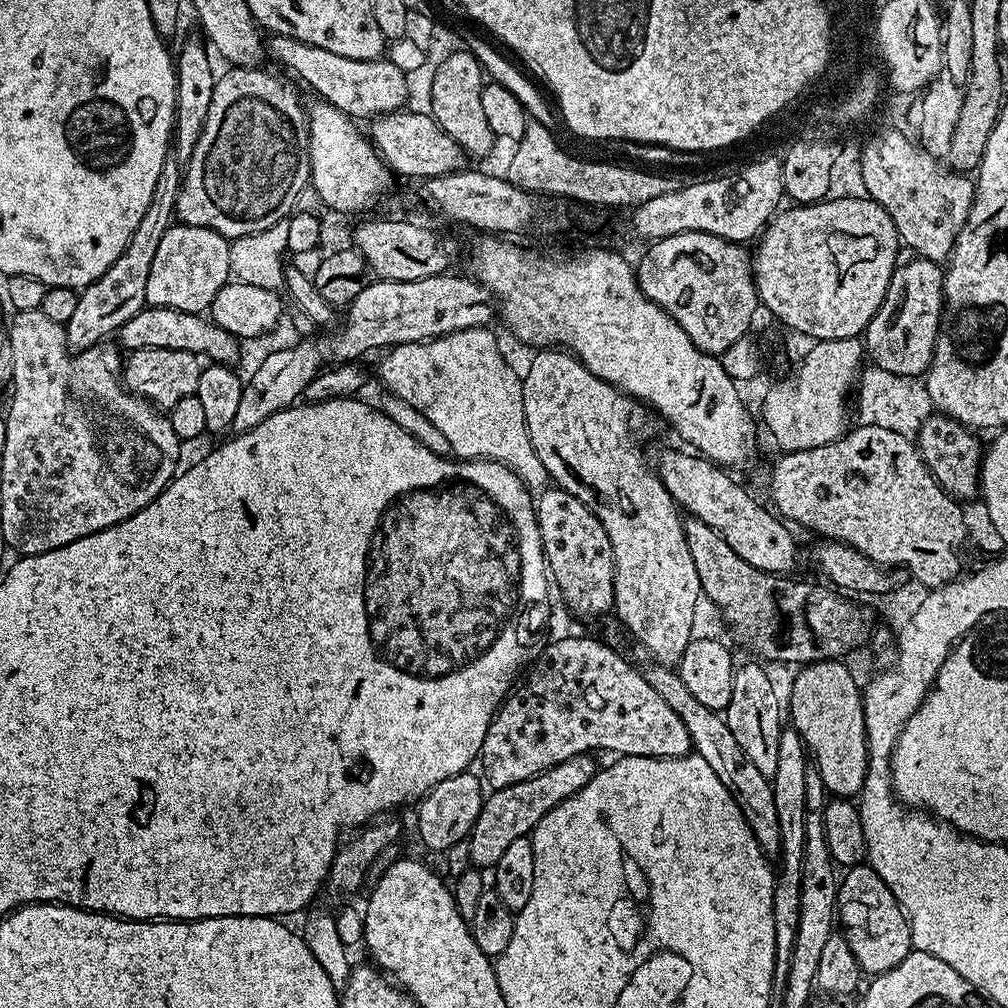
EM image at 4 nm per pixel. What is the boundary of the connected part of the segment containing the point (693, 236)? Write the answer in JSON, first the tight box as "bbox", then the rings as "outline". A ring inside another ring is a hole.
{"bbox":[634,232,758,358],"outline":[[[683,232],[674,234],[670,238],[651,241],[648,248],[640,256],[640,261],[635,261],[634,271],[636,281],[646,294],[666,314],[674,318],[674,322],[685,326],[696,324],[694,339],[696,348],[706,354],[720,358],[724,351],[729,350],[734,342],[747,337],[758,309],[756,295],[756,282],[754,279],[754,260],[743,243],[734,240],[723,240],[720,236],[706,234],[705,232]]]}

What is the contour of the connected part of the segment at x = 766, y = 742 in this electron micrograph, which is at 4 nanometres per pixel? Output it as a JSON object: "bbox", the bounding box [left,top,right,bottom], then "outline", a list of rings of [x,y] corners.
{"bbox":[726,663,782,777],"outline":[[[763,663],[744,664],[732,673],[732,689],[730,702],[726,709],[726,719],[730,726],[730,734],[738,741],[738,746],[746,750],[746,758],[758,766],[762,775],[771,777],[778,766],[778,738],[782,721],[782,700],[776,697],[776,688],[768,677],[768,672]]]}

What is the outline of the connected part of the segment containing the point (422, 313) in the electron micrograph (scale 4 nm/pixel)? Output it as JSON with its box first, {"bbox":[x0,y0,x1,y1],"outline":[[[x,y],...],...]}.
{"bbox":[231,274,494,434],"outline":[[[441,274],[422,278],[414,282],[398,282],[397,280],[373,279],[365,284],[362,294],[354,298],[351,304],[347,305],[344,316],[344,325],[341,328],[333,327],[331,330],[324,330],[321,334],[313,334],[307,338],[297,339],[297,344],[289,348],[280,348],[272,352],[252,372],[252,377],[244,380],[242,399],[238,410],[234,414],[234,422],[231,431],[239,434],[254,430],[258,422],[266,422],[270,414],[281,412],[284,408],[291,408],[302,397],[306,386],[310,386],[312,379],[325,366],[335,366],[347,362],[356,362],[367,354],[371,348],[391,349],[393,345],[402,343],[422,343],[426,340],[437,339],[442,335],[448,335],[452,331],[470,330],[471,328],[483,328],[491,325],[492,316],[494,320],[494,297],[488,289],[483,288],[471,278],[459,280],[453,274]]]}

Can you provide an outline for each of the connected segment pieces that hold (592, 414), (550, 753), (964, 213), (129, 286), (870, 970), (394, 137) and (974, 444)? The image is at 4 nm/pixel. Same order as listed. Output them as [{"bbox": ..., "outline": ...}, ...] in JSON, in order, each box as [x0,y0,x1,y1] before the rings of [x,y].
[{"bbox":[522,346,702,666],"outline":[[[556,346],[545,347],[535,353],[529,366],[530,374],[522,379],[522,383],[525,400],[525,424],[526,430],[529,432],[530,442],[533,443],[534,452],[539,461],[548,471],[551,483],[555,487],[564,488],[570,494],[574,494],[574,498],[578,498],[587,508],[590,508],[598,518],[598,522],[602,522],[602,526],[610,538],[612,561],[614,562],[614,616],[617,616],[624,623],[625,630],[652,655],[651,659],[655,663],[669,666],[679,665],[686,646],[694,639],[692,627],[696,624],[696,603],[701,603],[702,593],[698,582],[698,570],[694,570],[694,558],[690,558],[690,546],[686,546],[684,523],[681,513],[678,511],[678,505],[666,490],[666,486],[661,482],[659,475],[654,471],[653,465],[651,468],[647,458],[644,457],[644,435],[652,428],[653,413],[639,400],[625,396],[614,385],[607,384],[602,378],[590,374],[590,370],[586,370],[583,362],[567,350],[561,350]]]},{"bbox":[478,636,693,789],"outline":[[[564,636],[553,644],[545,643],[527,672],[523,677],[524,684],[523,680],[517,683],[496,711],[488,739],[482,742],[478,764],[484,767],[482,776],[489,789],[525,782],[570,758],[595,753],[595,748],[612,748],[615,744],[620,756],[673,760],[693,751],[692,739],[686,726],[682,726],[682,718],[654,694],[643,671],[627,664],[610,645],[600,640],[591,640],[588,636]]]},{"bbox":[860,135,976,261],"outline":[[[889,135],[870,137],[860,152],[860,180],[865,188],[863,191],[867,199],[877,200],[886,214],[890,214],[900,235],[900,243],[905,249],[913,248],[916,251],[913,253],[921,260],[947,261],[952,254],[952,247],[956,245],[956,235],[962,230],[974,202],[976,186],[973,177],[947,167],[944,169],[944,164],[939,159],[924,152],[920,146],[908,149],[904,144],[896,144],[895,135]]]},{"bbox":[65,154,182,353],"outline":[[[169,154],[163,160],[162,170],[155,182],[150,205],[138,222],[138,227],[131,235],[130,242],[106,274],[90,283],[78,294],[77,309],[70,322],[65,324],[67,348],[71,353],[80,353],[93,345],[105,341],[112,333],[117,333],[123,322],[128,322],[134,314],[147,305],[146,283],[150,276],[150,264],[154,262],[155,251],[162,240],[162,235],[171,227],[175,217],[177,194],[182,179],[182,166],[175,155]]]},{"bbox":[838,862,913,976],"outline":[[[866,862],[849,867],[844,874],[838,890],[838,920],[842,934],[847,938],[861,971],[868,976],[880,975],[900,965],[913,951],[908,917],[886,882]]]},{"bbox":[370,110,465,182],"outline":[[[407,110],[386,112],[371,121],[370,139],[373,148],[384,157],[389,168],[397,177],[417,176],[423,182],[451,172],[461,171],[465,153],[461,152],[452,139],[438,126],[431,115],[414,114]]]},{"bbox":[918,414,982,501],"outline":[[[932,414],[918,428],[918,447],[920,457],[926,462],[930,474],[948,495],[957,501],[977,499],[980,492],[980,466],[982,463],[982,444],[976,441],[977,433],[952,420],[948,416]]]}]

